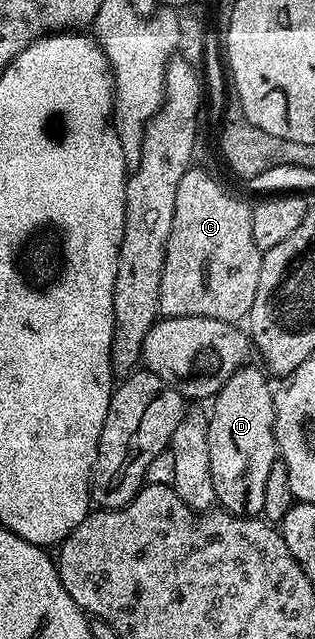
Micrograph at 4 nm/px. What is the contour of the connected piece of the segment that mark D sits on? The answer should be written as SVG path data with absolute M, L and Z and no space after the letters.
M243 365L213 396L214 412L208 415L208 458L212 460L212 485L216 485L216 500L221 510L232 515L258 517L262 515L264 488L268 473L279 458L278 443L274 439L274 396L271 380L261 366Z

